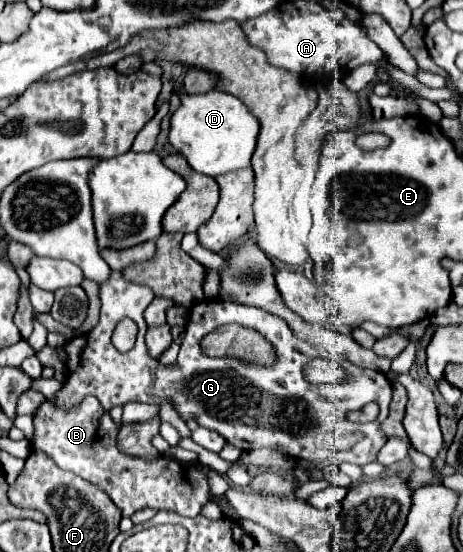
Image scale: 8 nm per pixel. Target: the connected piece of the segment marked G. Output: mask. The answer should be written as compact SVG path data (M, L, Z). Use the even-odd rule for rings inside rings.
M112 271L110 279L106 283L100 283L100 299L102 299L102 309L100 309L100 323L86 335L86 347L80 349L78 361L74 361L74 339L70 339L64 345L66 351L66 367L68 367L68 379L64 381L62 391L58 391L58 395L54 395L54 405L58 409L70 411L74 407L78 407L78 403L82 403L82 399L86 395L94 395L100 399L102 407L106 411L110 411L112 407L120 405L124 407L126 403L154 403L158 407L162 407L164 403L170 403L176 413L188 421L188 419L196 419L198 425L220 433L228 443L236 445L242 451L248 449L260 449L260 447L268 447L280 453L288 453L290 457L298 457L298 459L306 459L306 461L318 461L316 455L316 441L322 439L322 435L326 433L326 421L330 415L338 413L344 423L348 423L348 431L360 431L364 433L364 439L360 443L356 443L350 451L346 451L346 461L348 463L356 463L356 465L364 465L376 459L376 453L380 451L380 447L386 443L386 439L382 437L380 431L380 423L386 419L388 415L388 403L392 397L392 385L386 379L384 373L374 371L374 369L364 369L358 365L352 365L350 361L342 359L342 367L348 373L348 381L342 385L312 385L310 381L306 381L304 377L304 367L316 359L322 357L318 351L314 351L312 347L308 347L304 341L300 341L290 327L276 315L270 315L268 311L262 311L258 307L248 307L248 305L240 305L240 303L230 303L230 301L222 301L222 299L210 299L210 301L202 301L198 305L194 305L194 309L190 311L190 319L186 323L186 335L182 339L182 349L178 355L178 361L174 365L162 365L158 359L150 357L146 351L146 321L144 321L144 309L150 305L150 301L154 299L154 293L144 287L144 285L136 285L130 283L128 279L124 279L122 271ZM124 317L130 317L136 321L138 325L138 339L132 351L128 353L120 353L114 345L112 345L112 331L116 327L116 323ZM224 323L240 323L246 327L254 327L258 329L270 343L274 343L276 351L278 351L278 363L270 369L258 369L258 367L246 367L244 363L238 363L236 359L210 359L206 355L202 355L200 351L200 339L208 333L214 331L218 325ZM368 401L378 403L380 407L380 415L374 423L350 423L346 421L346 413L350 409L358 409L362 405L366 405Z

